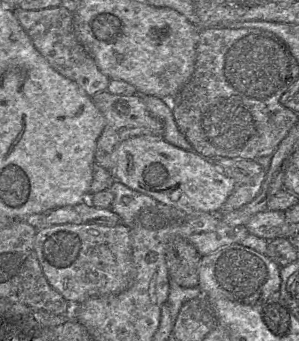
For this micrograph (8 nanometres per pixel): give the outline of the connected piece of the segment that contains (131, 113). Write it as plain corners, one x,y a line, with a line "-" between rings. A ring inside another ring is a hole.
105,90
91,98
105,118
105,127
96,144
95,163
109,172
113,171
113,152
124,140
136,136
162,137
163,124
151,114
139,94
115,95

